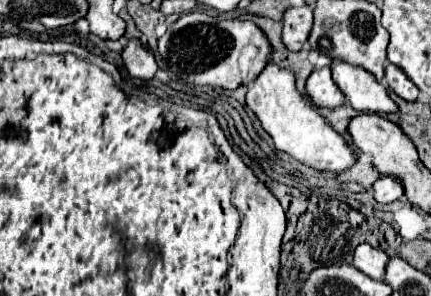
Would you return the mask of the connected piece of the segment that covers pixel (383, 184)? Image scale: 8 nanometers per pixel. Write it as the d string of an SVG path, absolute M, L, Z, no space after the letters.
M383 175L373 185L373 189L375 189L375 201L379 201L379 203L393 203L393 201L397 201L397 199L401 199L405 195L401 179L399 177L395 179L393 175L389 175L389 177Z

